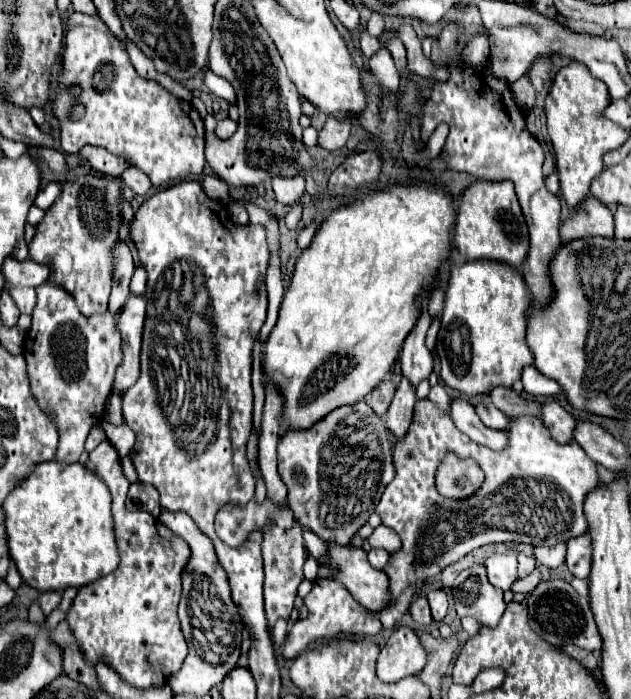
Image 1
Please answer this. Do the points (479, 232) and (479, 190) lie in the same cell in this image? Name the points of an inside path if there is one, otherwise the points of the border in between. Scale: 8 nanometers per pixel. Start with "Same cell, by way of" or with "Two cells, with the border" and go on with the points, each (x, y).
Same cell, by way of (479, 211)

